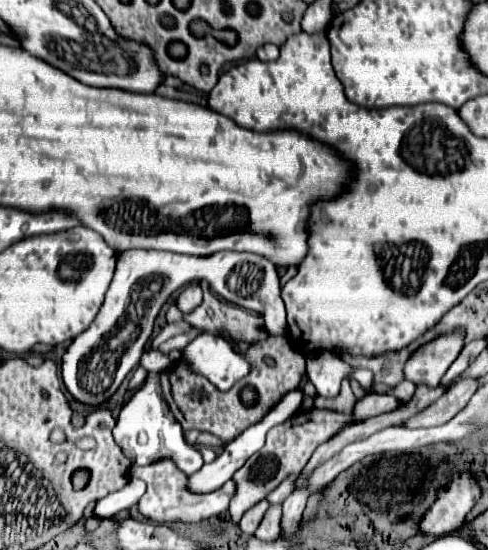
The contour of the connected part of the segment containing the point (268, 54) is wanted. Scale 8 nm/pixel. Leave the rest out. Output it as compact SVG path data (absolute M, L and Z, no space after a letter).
M266 44L266 46L260 46L258 48L258 52L256 52L256 56L260 58L260 60L276 60L278 58L278 54L280 54L280 48L278 46L274 46L274 44Z

